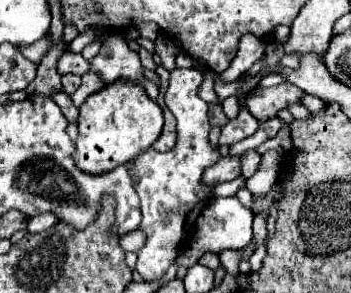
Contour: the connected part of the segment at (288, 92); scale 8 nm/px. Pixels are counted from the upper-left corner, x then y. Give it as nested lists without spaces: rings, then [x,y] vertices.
[[[282,83],[278,87],[268,87],[268,89],[256,87],[250,93],[246,93],[246,105],[248,111],[258,121],[266,121],[276,117],[276,111],[288,107],[288,103],[300,103],[302,95],[304,91],[290,83]]]

